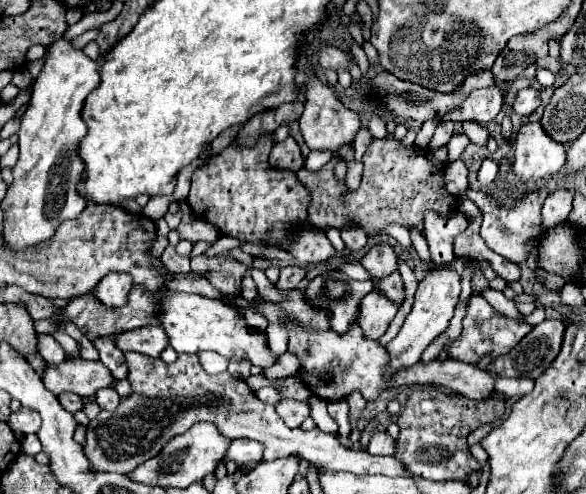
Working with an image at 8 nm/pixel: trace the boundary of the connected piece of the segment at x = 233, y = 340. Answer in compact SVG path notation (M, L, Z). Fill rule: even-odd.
M166 289L158 303L158 321L164 327L170 345L178 353L198 353L210 349L224 355L226 359L250 359L252 365L260 365L262 369L276 363L276 357L270 355L266 347L266 339L262 335L250 335L246 321L226 303L202 295L180 293L174 289ZM164 303L174 303L174 315L172 309L168 309Z

